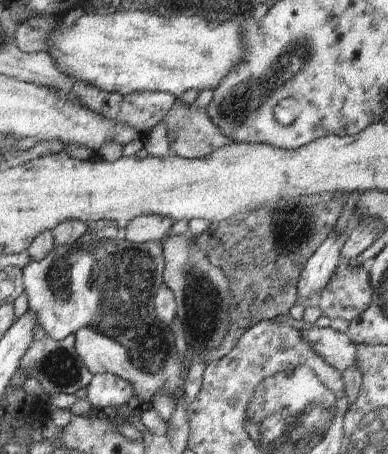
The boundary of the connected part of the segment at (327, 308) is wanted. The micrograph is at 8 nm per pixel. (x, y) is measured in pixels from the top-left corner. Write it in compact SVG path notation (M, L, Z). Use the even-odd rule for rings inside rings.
M342 265L322 290L316 306L329 319L349 323L357 314L363 314L371 304L371 276L368 265L351 267Z

